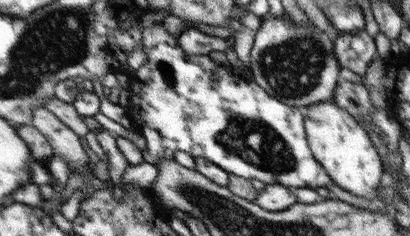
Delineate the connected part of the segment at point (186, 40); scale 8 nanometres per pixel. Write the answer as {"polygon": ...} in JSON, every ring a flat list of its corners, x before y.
{"polygon":[[193,27,182,31,177,40,182,50,190,55,217,54,223,58,229,49,224,38,208,36]]}

